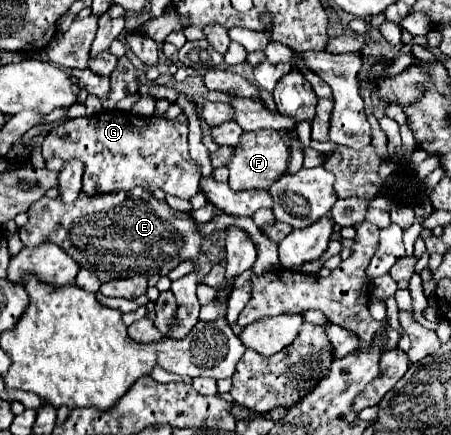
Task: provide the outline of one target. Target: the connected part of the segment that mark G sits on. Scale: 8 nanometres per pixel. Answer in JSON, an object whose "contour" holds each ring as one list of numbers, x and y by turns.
{"contour":[[103,110,91,118,73,118,65,126,53,130,51,134,45,136,43,140,43,158,59,156,65,162,69,160,81,160,85,164,85,174,83,174,83,188,87,196,97,196,97,194,111,194,111,192,121,192,121,190,133,190,133,188,145,188,147,192,163,190,165,194,191,200,195,194,199,194,199,182,201,182,201,170,199,166,191,160,189,156,189,146,187,146,187,116,179,114,175,120,165,120,165,118,155,118,155,116,135,116,133,112,125,110]]}

